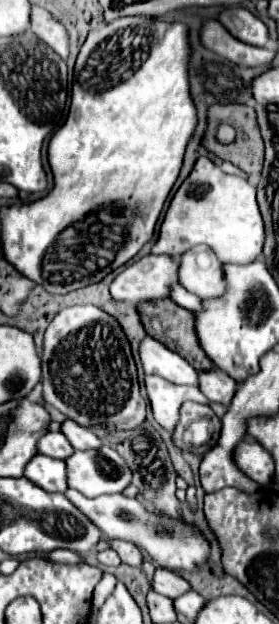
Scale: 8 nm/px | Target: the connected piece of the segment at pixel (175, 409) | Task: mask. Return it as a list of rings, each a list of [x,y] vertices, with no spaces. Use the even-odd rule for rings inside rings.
[[[145,376],[147,396],[155,420],[169,432],[179,424],[179,408],[185,400],[207,400],[205,394],[195,386],[177,386],[159,376]]]

